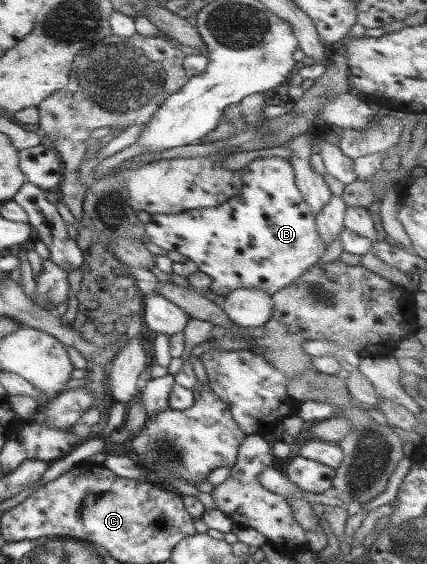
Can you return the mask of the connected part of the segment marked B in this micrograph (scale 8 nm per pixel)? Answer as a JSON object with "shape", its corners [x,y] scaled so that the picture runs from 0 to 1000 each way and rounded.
{"shape":[[[604,278],[564,301],[562,342],[501,371],[440,378],[365,378],[335,399],[351,431],[384,445],[412,445],[496,495],[487,512],[527,523],[557,511],[614,512],[637,523],[679,505],[759,450],[735,387],[691,326],[674,284]]]}

